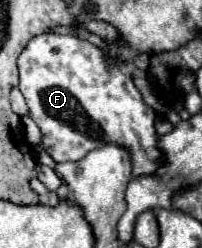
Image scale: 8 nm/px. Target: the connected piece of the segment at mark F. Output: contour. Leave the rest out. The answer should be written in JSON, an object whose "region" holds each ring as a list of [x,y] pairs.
{"region":[[[60,34],[34,36],[24,48],[24,52],[18,56],[18,70],[20,70],[18,88],[26,98],[30,118],[42,130],[42,146],[52,156],[54,162],[82,160],[90,150],[114,144],[130,152],[132,178],[152,176],[156,172],[156,164],[162,164],[162,150],[158,146],[160,134],[156,132],[154,126],[156,120],[154,108],[142,102],[142,96],[130,76],[120,72],[120,68],[108,68],[104,52],[94,44],[90,44],[88,40]]]}

